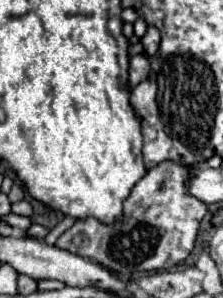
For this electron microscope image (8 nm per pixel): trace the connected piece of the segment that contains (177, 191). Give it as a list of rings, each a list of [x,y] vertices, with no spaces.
[[[169,161],[159,163],[131,189],[123,203],[123,217],[119,221],[101,223],[93,217],[81,219],[57,239],[55,247],[121,273],[151,273],[175,267],[193,251],[201,219],[207,213],[207,205],[187,193],[187,175],[189,169],[183,165]]]

